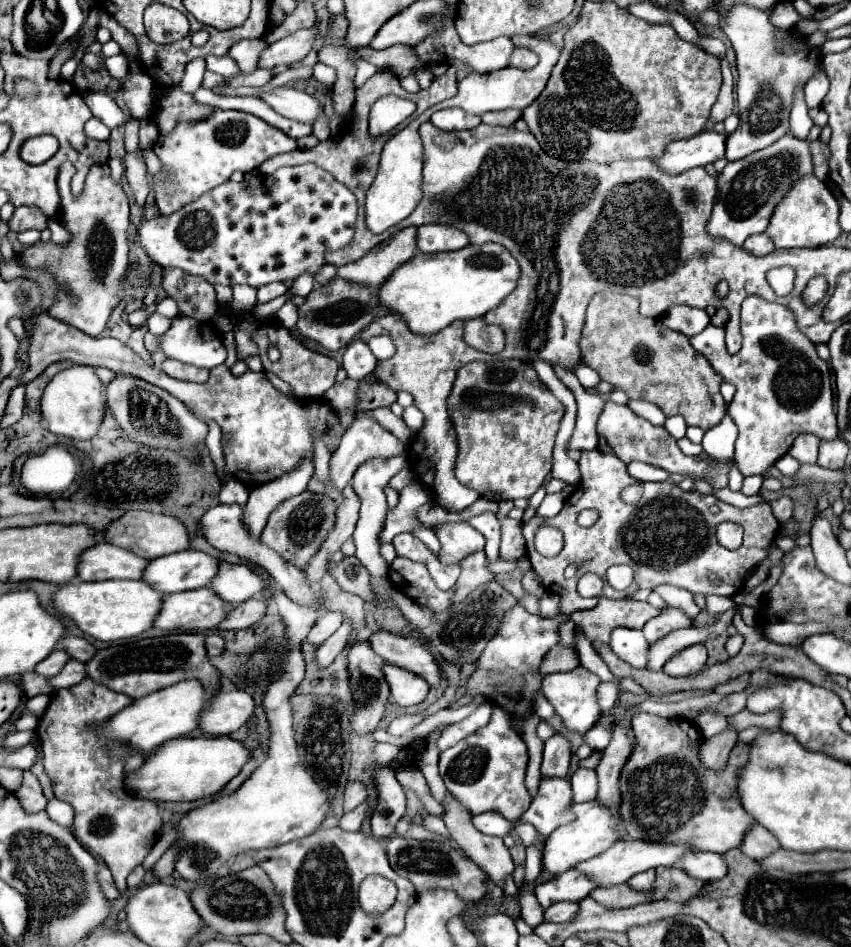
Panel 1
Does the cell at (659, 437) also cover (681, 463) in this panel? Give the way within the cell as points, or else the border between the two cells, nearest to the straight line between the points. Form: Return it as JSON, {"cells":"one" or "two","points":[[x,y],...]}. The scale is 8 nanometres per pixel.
{"cells":"one","points":[[679,460]]}

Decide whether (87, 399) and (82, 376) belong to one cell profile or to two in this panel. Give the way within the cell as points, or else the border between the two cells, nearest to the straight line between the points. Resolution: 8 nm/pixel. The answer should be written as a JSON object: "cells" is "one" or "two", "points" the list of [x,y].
{"cells":"one","points":[[81,391]]}

